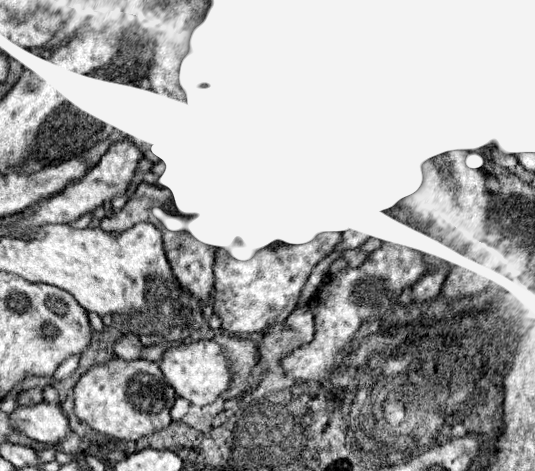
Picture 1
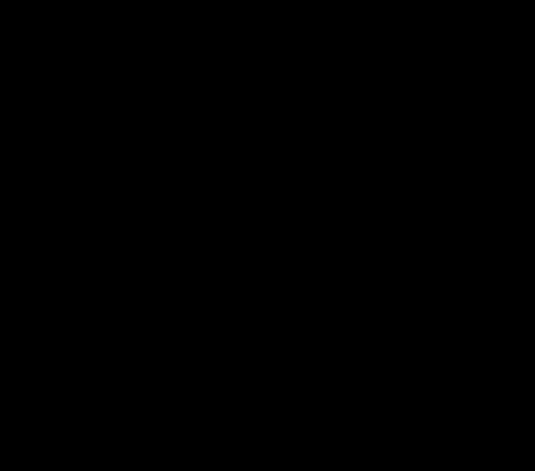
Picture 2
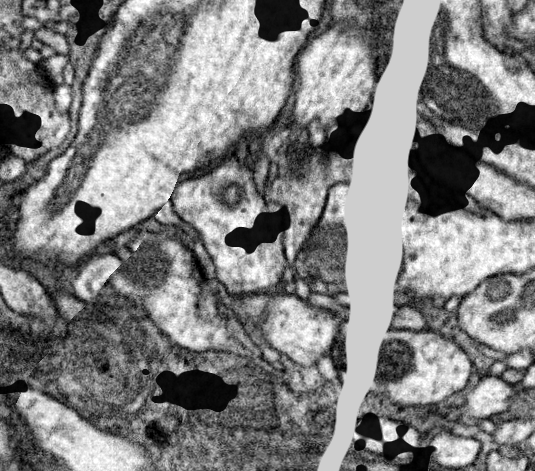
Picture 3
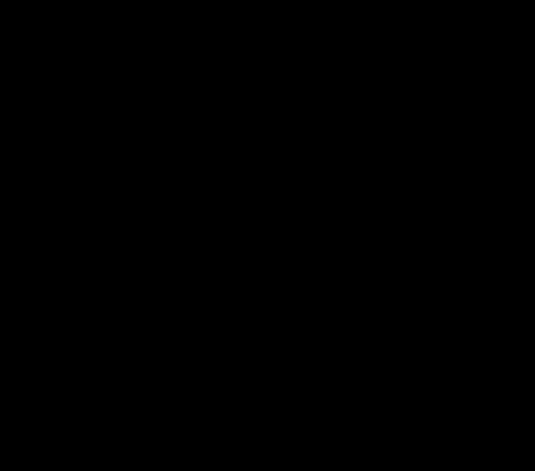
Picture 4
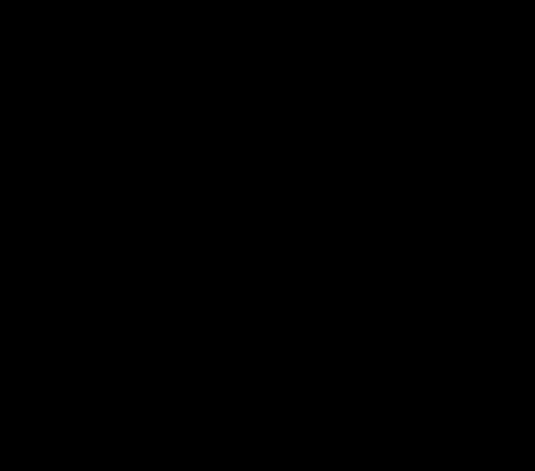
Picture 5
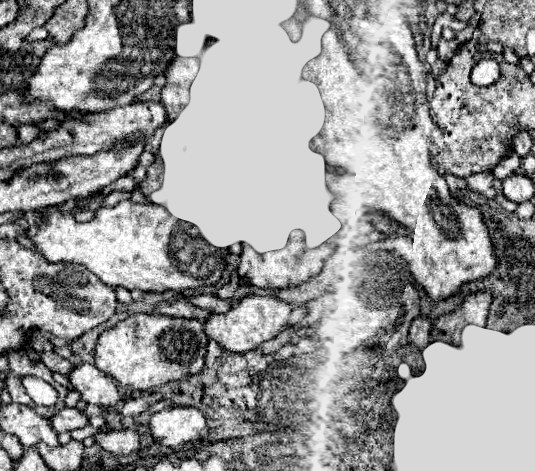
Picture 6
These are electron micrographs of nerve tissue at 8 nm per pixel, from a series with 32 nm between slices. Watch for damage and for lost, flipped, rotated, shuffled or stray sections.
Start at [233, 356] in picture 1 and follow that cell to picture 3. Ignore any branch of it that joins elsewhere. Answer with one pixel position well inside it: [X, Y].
[252, 311]

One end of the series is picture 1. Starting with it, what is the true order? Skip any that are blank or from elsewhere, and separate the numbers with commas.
1, 3, 6

